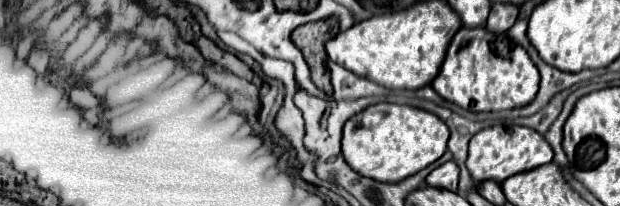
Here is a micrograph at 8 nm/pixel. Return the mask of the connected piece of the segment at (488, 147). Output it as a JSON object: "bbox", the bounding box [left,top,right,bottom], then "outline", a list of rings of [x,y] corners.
{"bbox":[466,126,554,182],"outline":[[[494,126],[494,128],[480,130],[470,140],[470,152],[468,152],[466,166],[470,170],[470,176],[476,182],[484,182],[484,180],[504,182],[506,178],[518,172],[526,172],[530,168],[538,168],[542,164],[552,162],[552,156],[554,156],[552,148],[544,140],[544,136],[538,134],[536,130],[524,128],[524,126]]]}

